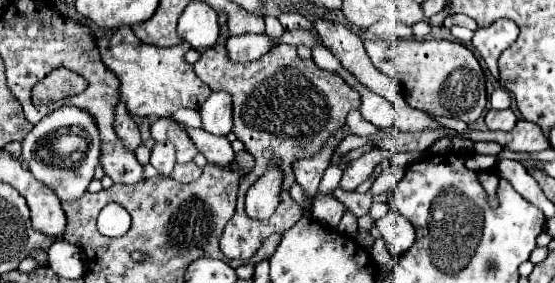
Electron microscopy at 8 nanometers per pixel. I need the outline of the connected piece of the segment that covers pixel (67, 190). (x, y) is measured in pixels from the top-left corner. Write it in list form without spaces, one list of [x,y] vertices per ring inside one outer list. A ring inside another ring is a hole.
[[[63,106],[63,108],[55,110],[55,112],[51,112],[49,116],[45,116],[39,124],[35,124],[33,130],[23,138],[21,144],[23,144],[21,158],[23,158],[23,162],[27,162],[29,172],[39,182],[43,182],[47,188],[51,188],[61,202],[73,202],[73,200],[83,196],[83,192],[87,190],[89,182],[93,180],[93,172],[95,172],[97,164],[99,164],[99,152],[101,152],[97,126],[95,126],[93,118],[87,112],[83,112],[79,108],[73,108],[73,106]],[[59,128],[81,128],[81,132],[85,134],[85,138],[87,138],[87,152],[83,152],[83,156],[79,160],[61,160],[49,148],[49,140],[51,140],[51,136]]]

